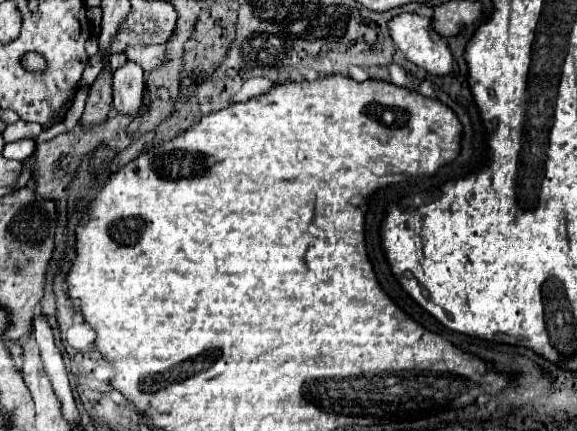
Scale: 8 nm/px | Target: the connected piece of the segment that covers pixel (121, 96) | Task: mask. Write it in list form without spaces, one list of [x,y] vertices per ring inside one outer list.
[[[128,62],[114,72],[114,110],[122,116],[136,116],[142,108],[146,82],[144,72],[134,62]]]

